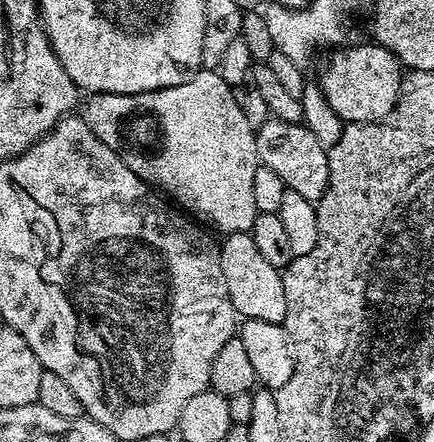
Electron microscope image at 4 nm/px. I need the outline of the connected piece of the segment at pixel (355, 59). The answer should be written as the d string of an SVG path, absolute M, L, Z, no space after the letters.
M374 42L367 44L355 44L352 48L339 46L327 60L327 65L323 68L323 73L317 77L319 89L329 102L329 106L339 115L340 120L349 124L372 124L378 120L383 120L395 108L395 103L399 100L399 93L403 90L405 79L405 69L400 64L399 59L385 46Z

